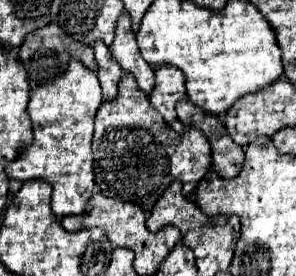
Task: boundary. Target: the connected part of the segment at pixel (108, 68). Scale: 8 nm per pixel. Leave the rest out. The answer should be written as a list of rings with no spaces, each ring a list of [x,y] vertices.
[[[96,41],[94,43],[94,55],[98,61],[98,79],[102,85],[102,95],[106,101],[114,99],[118,93],[118,81],[122,77],[122,67],[112,59],[112,51],[110,47],[106,47],[106,43]]]

